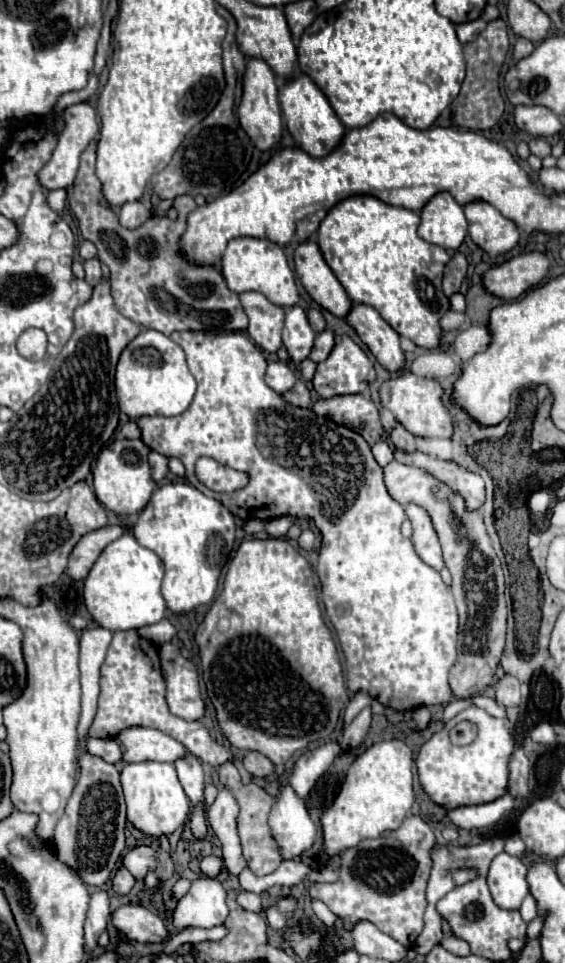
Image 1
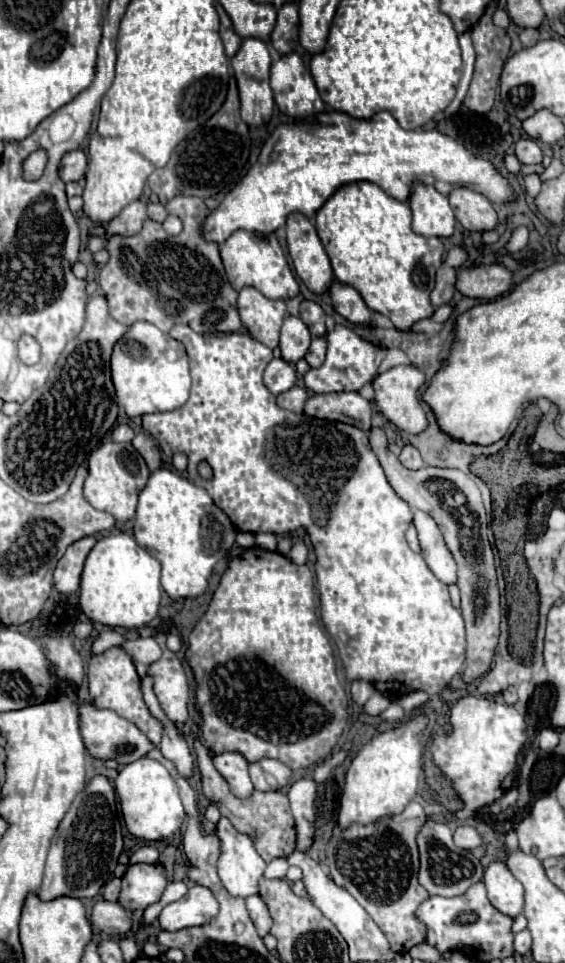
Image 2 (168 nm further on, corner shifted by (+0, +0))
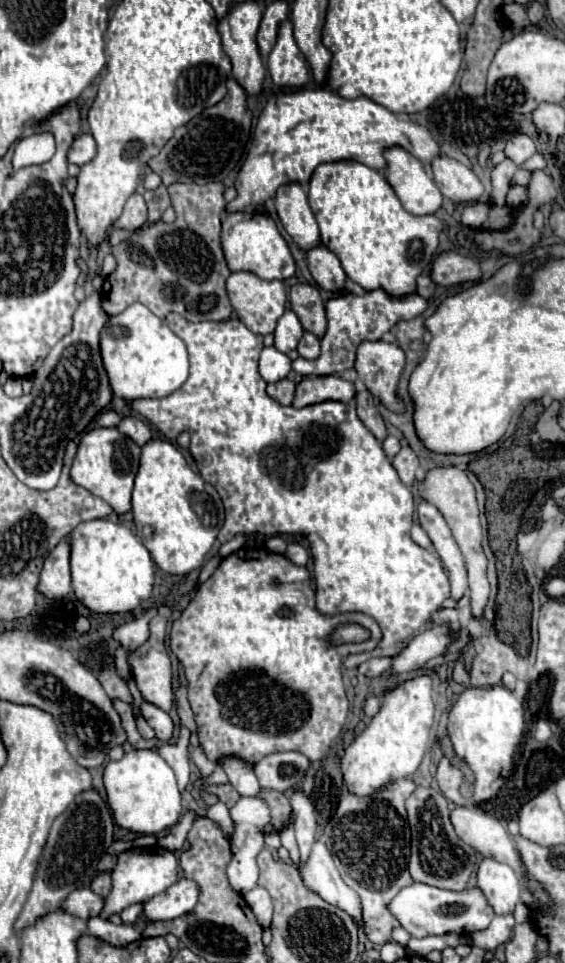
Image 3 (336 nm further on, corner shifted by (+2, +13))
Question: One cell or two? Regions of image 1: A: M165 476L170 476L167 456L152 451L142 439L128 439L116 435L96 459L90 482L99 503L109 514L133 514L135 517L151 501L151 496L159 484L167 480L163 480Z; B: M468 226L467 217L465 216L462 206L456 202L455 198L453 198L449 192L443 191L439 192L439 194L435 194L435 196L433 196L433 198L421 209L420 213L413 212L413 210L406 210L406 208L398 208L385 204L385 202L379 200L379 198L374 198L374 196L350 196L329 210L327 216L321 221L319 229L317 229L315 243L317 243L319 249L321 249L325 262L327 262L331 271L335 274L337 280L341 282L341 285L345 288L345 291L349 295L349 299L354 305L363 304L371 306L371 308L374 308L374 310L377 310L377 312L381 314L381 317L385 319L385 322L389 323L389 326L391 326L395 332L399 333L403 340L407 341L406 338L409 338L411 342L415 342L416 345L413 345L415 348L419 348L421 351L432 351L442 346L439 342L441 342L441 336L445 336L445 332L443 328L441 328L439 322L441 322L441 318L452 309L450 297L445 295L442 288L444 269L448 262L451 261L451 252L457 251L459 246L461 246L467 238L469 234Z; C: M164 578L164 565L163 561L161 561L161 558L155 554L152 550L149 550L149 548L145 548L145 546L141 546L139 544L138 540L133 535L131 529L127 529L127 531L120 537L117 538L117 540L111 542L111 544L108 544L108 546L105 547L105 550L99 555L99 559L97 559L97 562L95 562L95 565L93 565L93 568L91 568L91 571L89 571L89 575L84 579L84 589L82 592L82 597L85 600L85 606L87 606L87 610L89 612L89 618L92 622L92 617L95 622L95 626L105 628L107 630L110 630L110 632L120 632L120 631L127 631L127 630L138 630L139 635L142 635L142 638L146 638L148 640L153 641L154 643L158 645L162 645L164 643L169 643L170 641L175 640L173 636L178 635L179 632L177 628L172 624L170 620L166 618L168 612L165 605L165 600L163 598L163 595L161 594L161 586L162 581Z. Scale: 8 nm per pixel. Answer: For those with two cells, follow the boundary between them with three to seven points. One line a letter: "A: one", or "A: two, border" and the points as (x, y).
A: two, border (152, 451), (147, 458), (150, 476), (158, 484)
B: two, border (420, 213), (417, 234), (422, 239), (440, 245), (450, 252)
C: two, border (165, 618), (162, 617), (155, 623), (143, 625), (137, 629)

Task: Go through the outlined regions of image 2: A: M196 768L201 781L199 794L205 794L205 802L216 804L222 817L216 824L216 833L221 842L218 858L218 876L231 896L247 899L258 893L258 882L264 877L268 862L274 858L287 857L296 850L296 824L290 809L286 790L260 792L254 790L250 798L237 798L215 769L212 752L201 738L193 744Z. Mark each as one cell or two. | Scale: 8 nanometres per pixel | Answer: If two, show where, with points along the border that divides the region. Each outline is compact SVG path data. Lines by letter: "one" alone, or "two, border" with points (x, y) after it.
A: two, border (222, 817), (224, 816), (239, 831), (245, 833), (253, 841), (254, 848), (266, 863)

